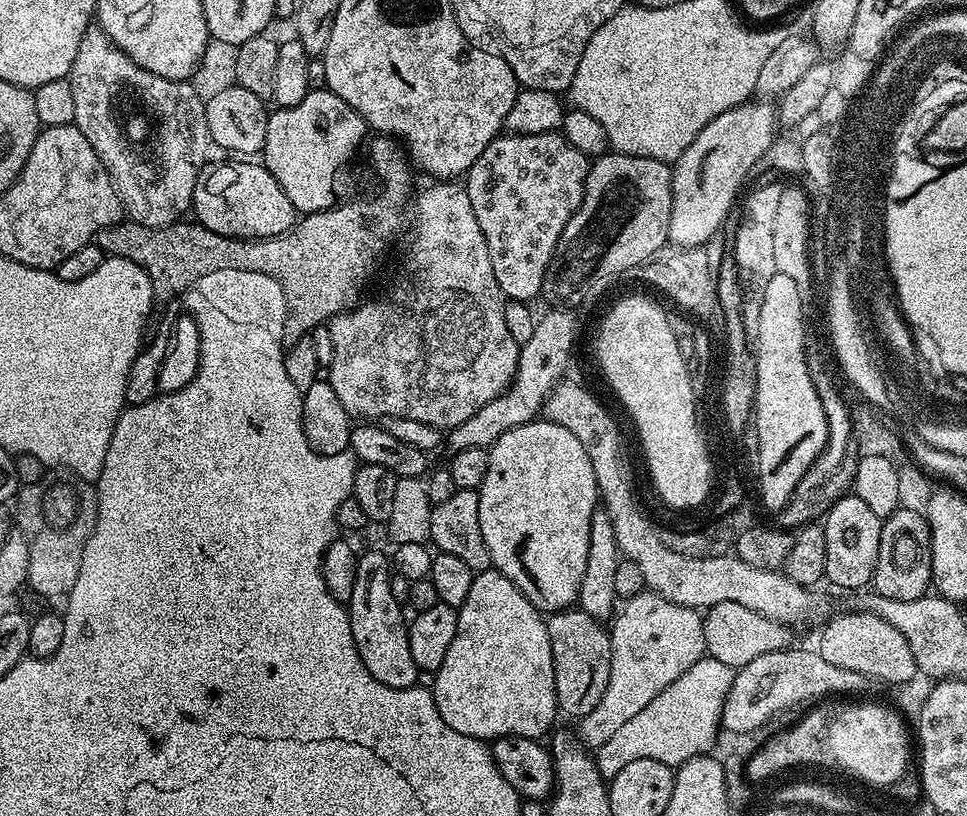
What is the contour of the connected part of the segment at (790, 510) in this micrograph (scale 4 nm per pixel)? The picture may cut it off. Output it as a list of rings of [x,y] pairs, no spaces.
[[[814,350],[808,352],[808,369],[810,370],[810,382],[814,382],[814,390],[818,390],[818,398],[822,402],[822,414],[826,414],[828,437],[826,446],[820,451],[818,458],[810,466],[810,470],[806,470],[806,474],[802,474],[802,482],[798,482],[787,508],[781,508],[775,513],[775,523],[785,530],[796,530],[801,527],[802,521],[805,519],[805,517],[803,518],[804,512],[811,510],[816,495],[839,474],[840,467],[843,466],[844,459],[848,456],[848,447],[851,449],[854,444],[850,404],[844,401],[843,394],[832,385],[832,376],[828,373],[828,364],[824,361],[822,353],[814,352]]]

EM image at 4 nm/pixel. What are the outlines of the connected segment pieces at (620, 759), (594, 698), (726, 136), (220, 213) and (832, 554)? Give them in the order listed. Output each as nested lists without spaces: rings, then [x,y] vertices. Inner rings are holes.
[[[710,655],[694,662],[694,666],[670,682],[670,686],[666,686],[650,706],[634,714],[634,718],[629,718],[610,739],[595,749],[594,759],[601,776],[611,782],[618,770],[630,766],[630,762],[638,762],[638,758],[654,758],[654,762],[679,766],[694,756],[707,753],[721,731],[720,715],[726,694],[730,694],[733,675],[733,668]]]
[[[576,606],[563,612],[551,613],[547,621],[554,662],[557,709],[563,715],[565,712],[573,718],[590,714],[590,710],[602,702],[602,694],[606,694],[606,686],[610,682],[612,637],[609,629]]]
[[[745,102],[737,108],[718,114],[706,127],[686,146],[686,150],[674,161],[672,168],[672,209],[670,210],[670,230],[668,239],[678,248],[698,248],[707,245],[707,240],[719,230],[740,192],[740,183],[752,172],[755,164],[759,165],[772,148],[777,139],[777,109],[771,103],[752,104]]]
[[[228,158],[225,164],[212,163],[205,163],[194,182],[191,211],[196,212],[195,219],[199,224],[211,232],[235,236],[241,240],[271,240],[272,237],[284,236],[291,231],[298,220],[297,210],[290,198],[286,198],[286,190],[278,186],[278,178],[274,178],[274,174],[270,174],[263,163],[248,158]]]
[[[847,494],[841,500],[832,504],[832,509],[822,519],[822,527],[826,534],[826,570],[824,580],[832,583],[836,588],[865,588],[872,583],[872,575],[878,562],[878,542],[882,538],[882,518],[870,511],[870,506],[862,502],[854,494]]]

